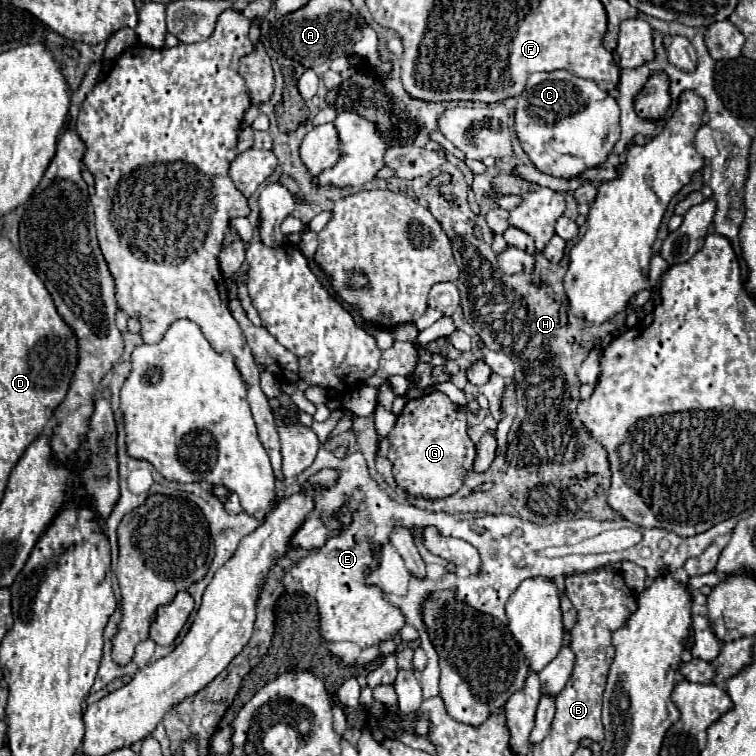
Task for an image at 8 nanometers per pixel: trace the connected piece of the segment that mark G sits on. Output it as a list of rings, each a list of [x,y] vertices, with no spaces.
[[[431,392],[421,398],[409,400],[403,412],[397,416],[395,428],[389,432],[389,460],[393,462],[393,476],[399,488],[407,492],[407,496],[421,496],[427,500],[439,500],[455,494],[473,466],[475,444],[467,436],[467,420],[465,412],[457,412],[455,404],[443,392]]]

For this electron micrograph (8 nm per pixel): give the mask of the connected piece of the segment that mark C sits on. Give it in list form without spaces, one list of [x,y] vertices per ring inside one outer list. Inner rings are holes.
[[[567,70],[531,74],[517,102],[515,132],[521,148],[541,172],[557,178],[575,178],[579,172],[587,168],[601,166],[611,154],[615,142],[619,140],[619,106],[615,98],[601,90],[593,80],[579,78]]]

